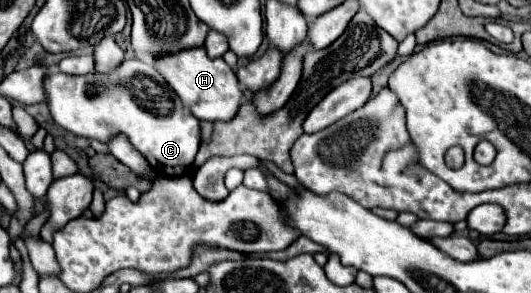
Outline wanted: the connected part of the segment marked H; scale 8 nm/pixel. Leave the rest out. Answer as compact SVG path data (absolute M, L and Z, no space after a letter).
M192 47L188 51L178 51L174 55L164 55L162 59L152 61L166 79L166 83L178 93L184 107L188 107L192 115L200 121L228 121L238 113L238 107L242 103L242 91L236 73L224 59L210 59L204 47Z

